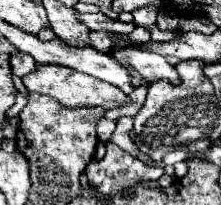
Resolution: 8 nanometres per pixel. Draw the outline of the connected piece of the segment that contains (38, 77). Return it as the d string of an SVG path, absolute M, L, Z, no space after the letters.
M37 63L37 69L23 77L23 83L27 91L35 91L41 95L49 95L57 99L63 107L103 107L103 109L115 109L125 103L129 103L129 97L115 85L105 83L101 79L95 79L91 75L79 73L75 69L63 67L63 65L41 65Z

